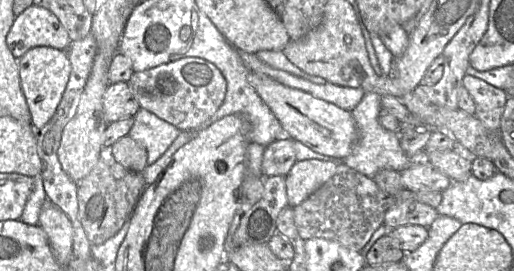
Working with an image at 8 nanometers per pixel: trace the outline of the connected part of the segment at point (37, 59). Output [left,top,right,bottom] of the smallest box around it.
[18,46,71,130]

